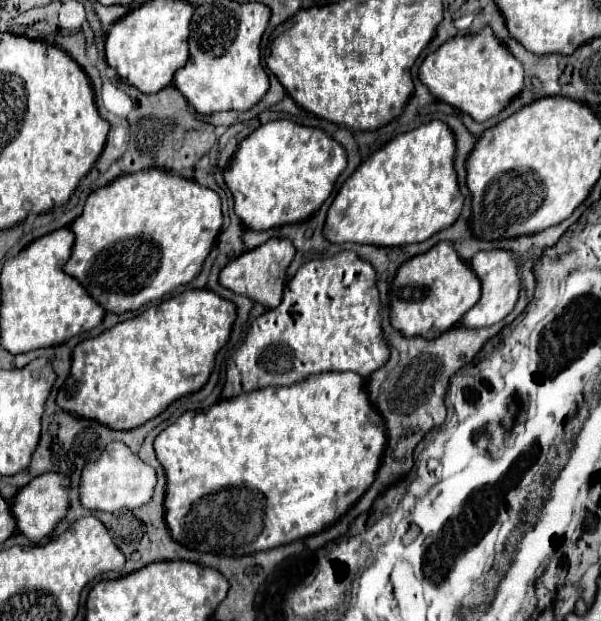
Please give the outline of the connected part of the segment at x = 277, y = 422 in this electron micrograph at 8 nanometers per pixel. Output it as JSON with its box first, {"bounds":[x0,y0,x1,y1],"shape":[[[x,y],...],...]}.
{"bounds":[155,372,387,555],"shape":[[[328,372],[291,387],[265,387],[223,399],[201,413],[183,413],[155,439],[155,455],[167,473],[165,521],[171,537],[195,551],[243,555],[281,547],[333,525],[365,495],[381,465],[387,427],[367,397],[361,375]]]}

